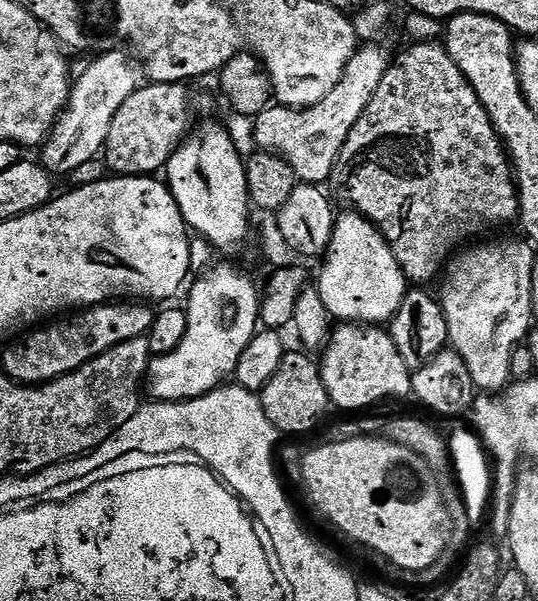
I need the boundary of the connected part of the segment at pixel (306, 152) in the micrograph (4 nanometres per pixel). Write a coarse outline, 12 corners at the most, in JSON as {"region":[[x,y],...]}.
{"region":[[356,49],[337,88],[312,106],[253,118],[260,151],[303,184],[337,156],[393,61]]}

